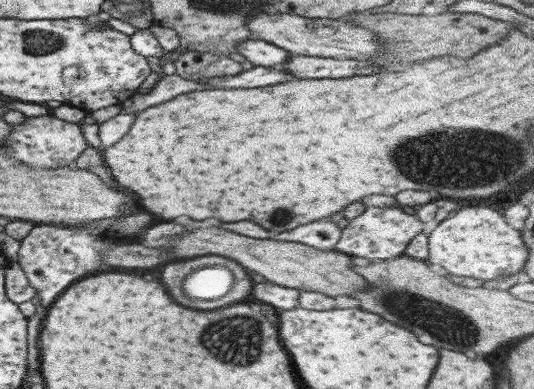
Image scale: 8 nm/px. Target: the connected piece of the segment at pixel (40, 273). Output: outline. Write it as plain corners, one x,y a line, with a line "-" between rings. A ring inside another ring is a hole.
37,223
19,241
17,264
29,286
35,291
38,305
48,307
70,283
88,273
108,269
100,263
100,251
110,249
112,245
114,243
110,243
108,239
100,239
98,235
92,235
79,226

